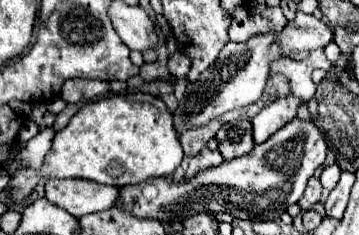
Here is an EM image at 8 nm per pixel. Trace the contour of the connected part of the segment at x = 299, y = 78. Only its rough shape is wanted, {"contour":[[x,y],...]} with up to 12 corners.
{"contour":[[322,49],[302,61],[280,57],[270,73],[284,75],[290,91],[307,103],[316,92],[310,75],[330,67]]}

